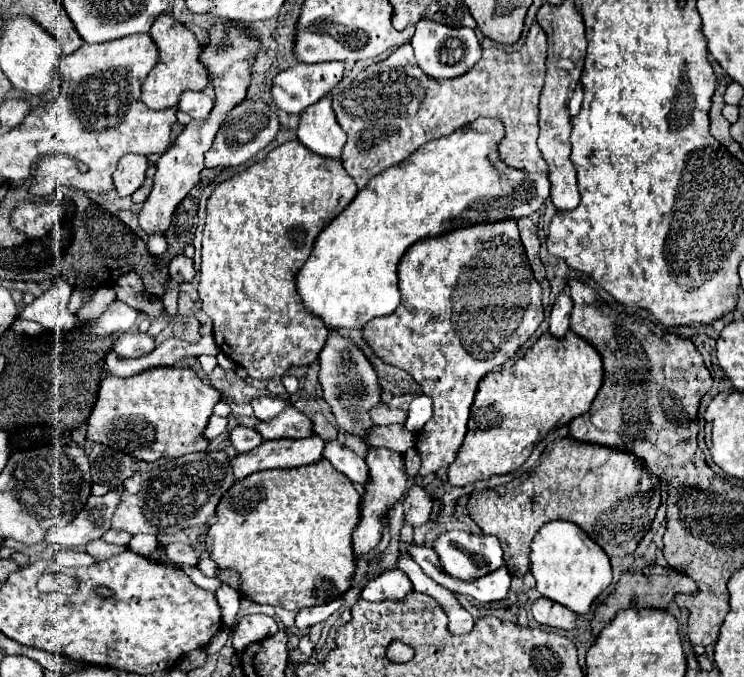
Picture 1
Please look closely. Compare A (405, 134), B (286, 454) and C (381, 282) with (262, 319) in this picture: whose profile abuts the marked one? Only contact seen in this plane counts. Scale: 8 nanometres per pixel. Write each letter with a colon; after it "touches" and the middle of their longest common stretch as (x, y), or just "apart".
A: touches (349, 174)
B: apart
C: touches (307, 260)

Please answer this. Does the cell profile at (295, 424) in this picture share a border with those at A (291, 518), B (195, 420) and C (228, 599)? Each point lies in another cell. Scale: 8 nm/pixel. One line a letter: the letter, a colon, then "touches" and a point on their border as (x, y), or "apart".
A: apart
B: apart
C: apart

